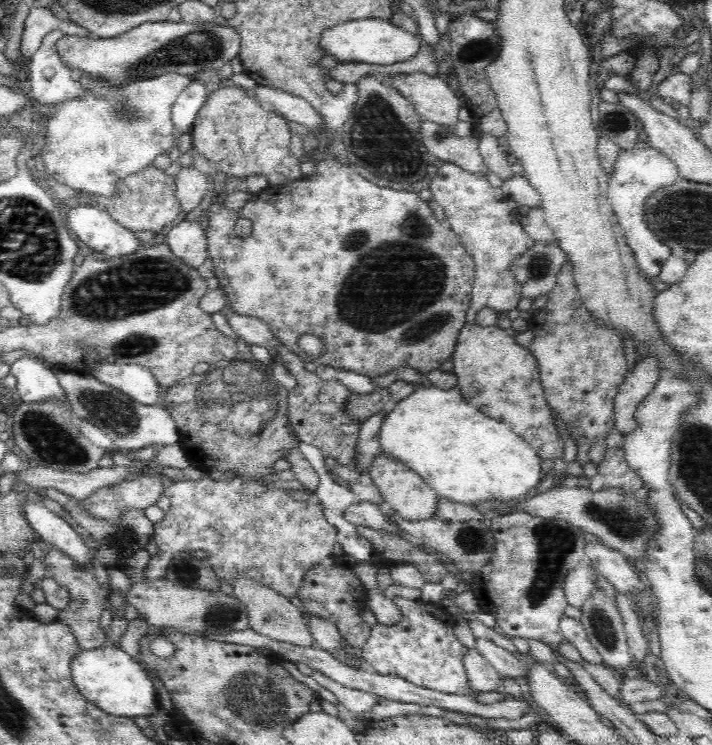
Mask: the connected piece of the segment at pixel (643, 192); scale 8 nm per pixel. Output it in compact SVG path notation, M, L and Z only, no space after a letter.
M632 148L620 152L614 172L609 176L608 198L615 216L625 234L625 240L633 252L637 270L645 279L655 279L659 276L662 265L675 253L673 248L662 243L652 229L646 225L644 206L650 194L660 191L661 188L671 186L679 180L679 171L676 164L668 159L656 148Z

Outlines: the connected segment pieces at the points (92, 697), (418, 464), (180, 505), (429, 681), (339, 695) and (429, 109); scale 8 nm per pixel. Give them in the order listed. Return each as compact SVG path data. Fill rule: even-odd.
M98 647L81 651L72 661L71 671L81 694L108 714L148 717L158 710L152 680L142 670L142 666L120 648Z
M417 385L408 398L391 405L378 431L382 453L408 463L441 497L472 504L512 501L540 480L540 454L508 423L481 413L464 400L460 387L439 389Z
M236 476L234 479L213 480L203 478L198 480L178 480L167 484L163 495L170 500L171 507L164 518L154 525L153 533L148 540L154 540L159 554L150 556L143 570L145 582L152 582L163 576L169 576L170 563L180 552L206 550L210 554L207 564L219 580L224 580L232 586L237 573L247 573L252 579L267 586L274 587L286 597L299 597L300 586L304 576L314 564L324 558L331 558L334 544L337 542L336 529L324 518L320 506L308 501L298 501L288 489L270 488L268 491L262 481L251 481Z
M396 596L393 601L401 610L401 622L376 624L371 628L368 643L361 649L363 658L372 666L373 672L399 676L418 686L446 694L470 692L463 664L464 656L469 649L454 638L454 628L432 616L432 612L436 612L434 606L414 606L412 612L412 604L420 604L420 598Z
M312 671L311 676L320 686L334 693L338 701L342 703L342 706L346 706L348 710L358 716L362 716L364 712L368 712L377 702L382 700L382 697L378 697L374 693L346 688L336 683L335 680L324 676L321 672Z
M425 72L400 73L391 78L391 86L414 105L424 121L451 128L459 121L458 112L463 98L452 91L443 79Z

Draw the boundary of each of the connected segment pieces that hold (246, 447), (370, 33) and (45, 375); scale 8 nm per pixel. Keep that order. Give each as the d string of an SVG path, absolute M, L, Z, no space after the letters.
M237 357L218 360L218 362L210 363L210 366L204 366L204 374L191 373L186 375L182 379L178 379L177 382L168 386L169 390L163 392L164 406L170 411L171 417L175 419L176 427L179 430L179 442L182 445L182 449L186 453L189 462L197 466L198 468L218 468L222 472L226 470L232 470L232 472L238 472L239 474L254 474L254 476L264 476L268 472L272 472L272 465L277 460L283 458L283 454L288 451L296 451L300 446L300 440L295 432L295 428L292 428L291 419L289 417L287 396L289 391L282 385L282 383L276 383L271 375L271 372L263 368L260 363L251 359L243 360Z
M379 18L352 19L348 22L337 23L336 26L326 27L321 32L322 48L328 56L336 56L342 62L368 62L368 64L394 64L412 58L421 48L421 37L394 25L391 20Z
M18 358L9 365L9 373L16 378L20 398L23 402L40 402L56 399L67 405L67 400L56 378L55 371L35 358Z

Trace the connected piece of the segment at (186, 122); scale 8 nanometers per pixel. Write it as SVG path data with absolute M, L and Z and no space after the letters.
M192 80L178 95L174 104L172 104L171 115L173 123L178 133L188 133L191 130L192 123L196 120L198 111L206 102L208 94L203 81Z

